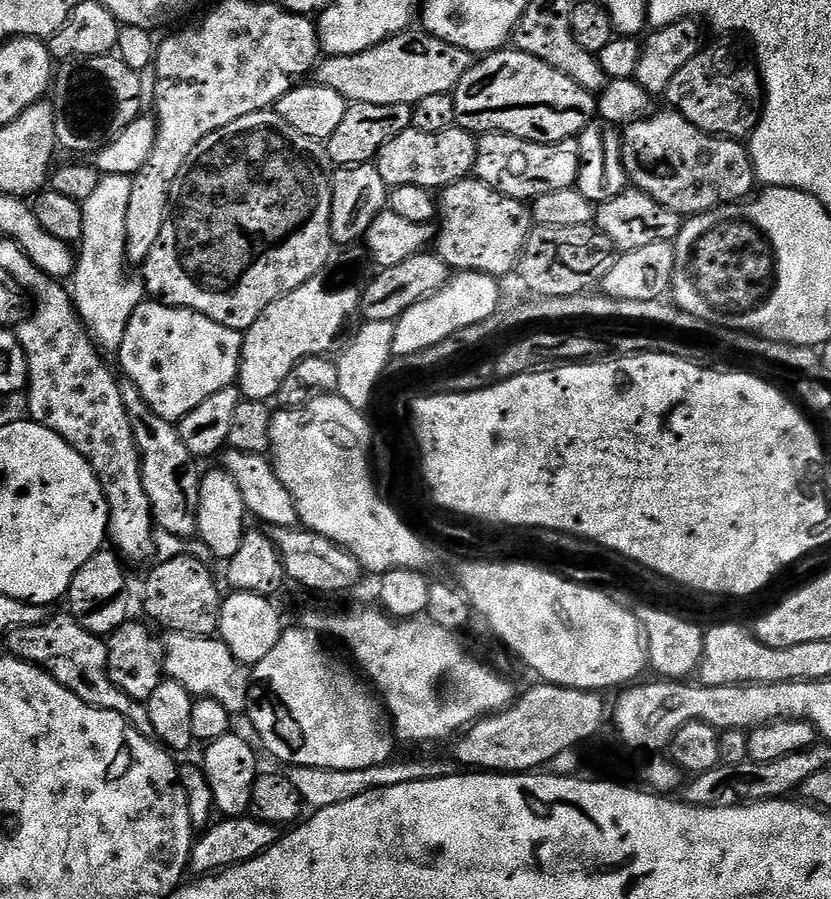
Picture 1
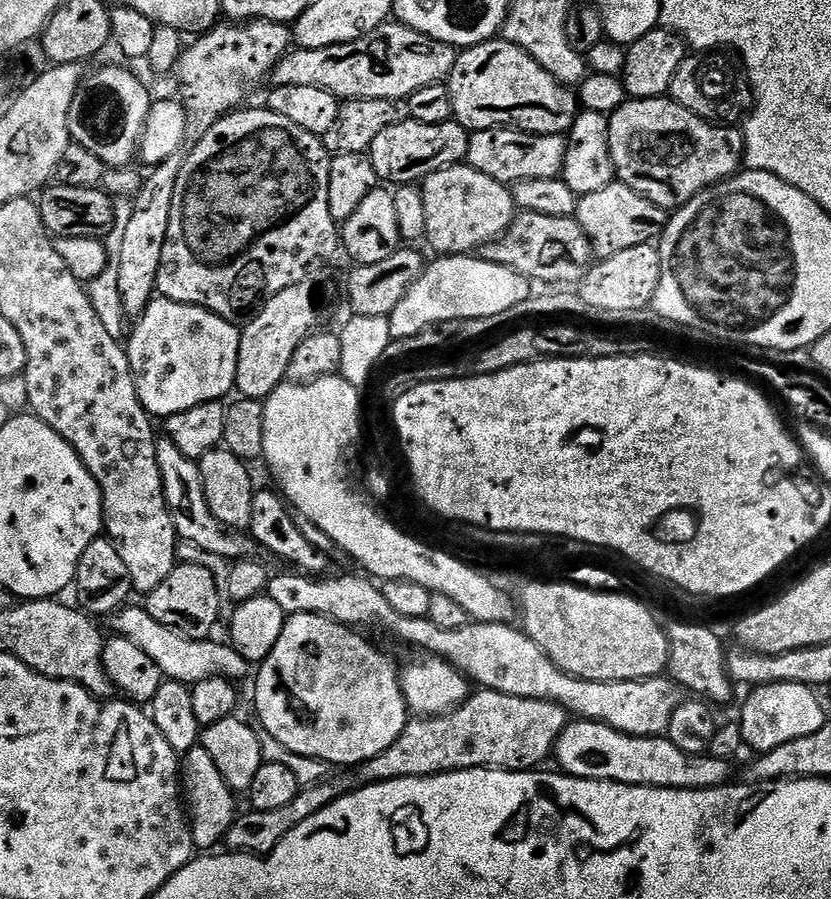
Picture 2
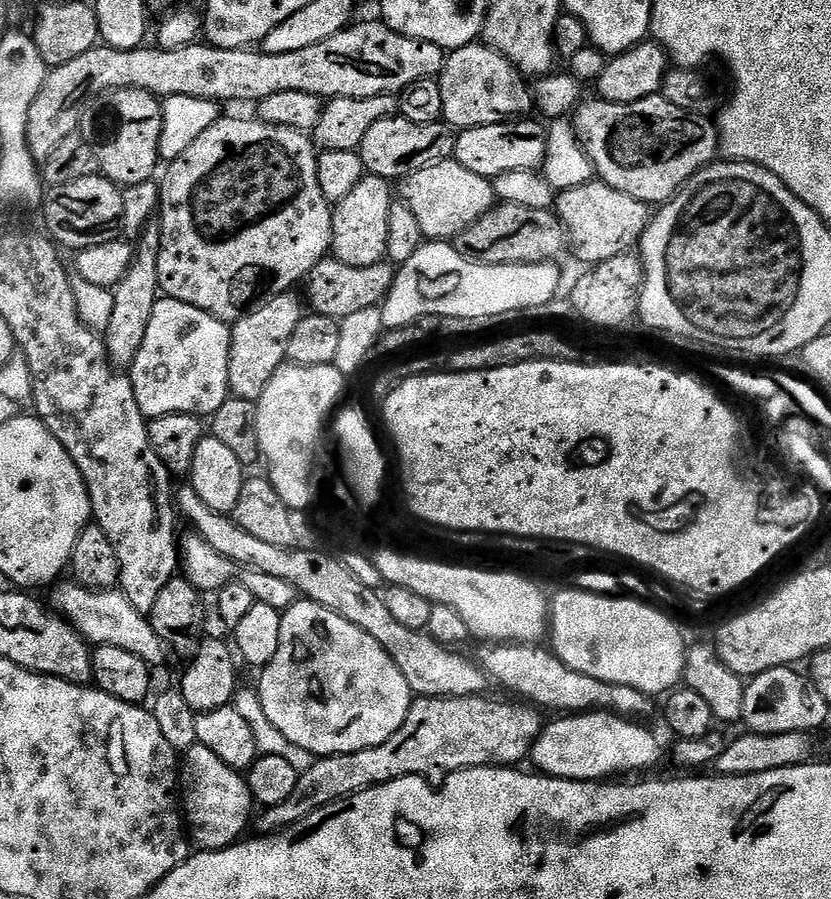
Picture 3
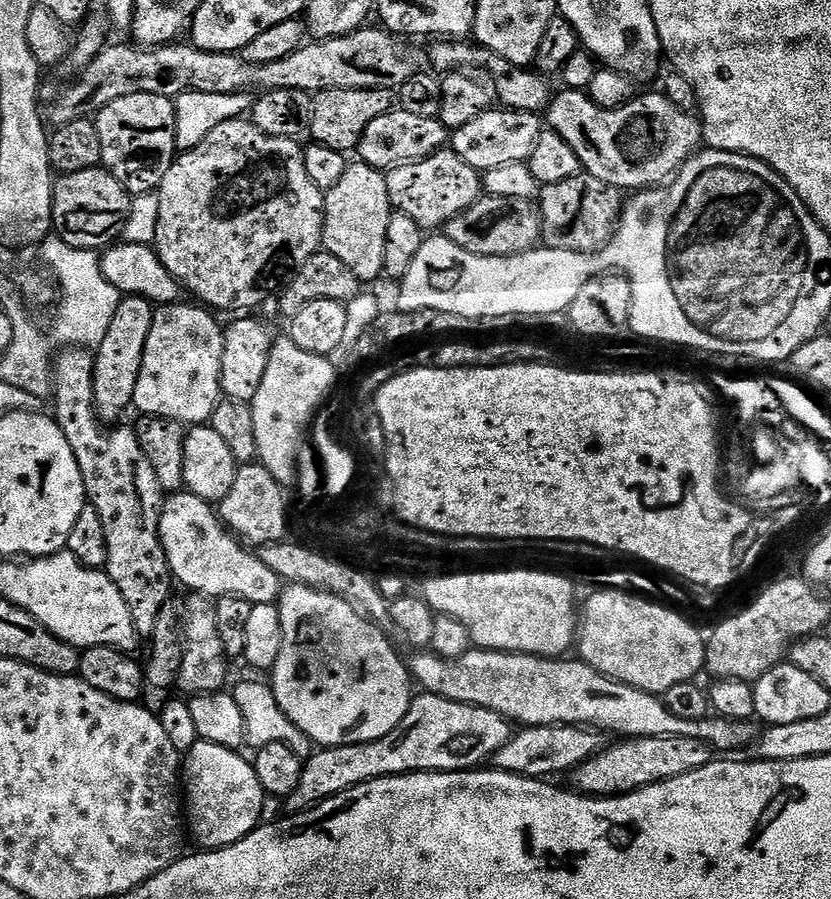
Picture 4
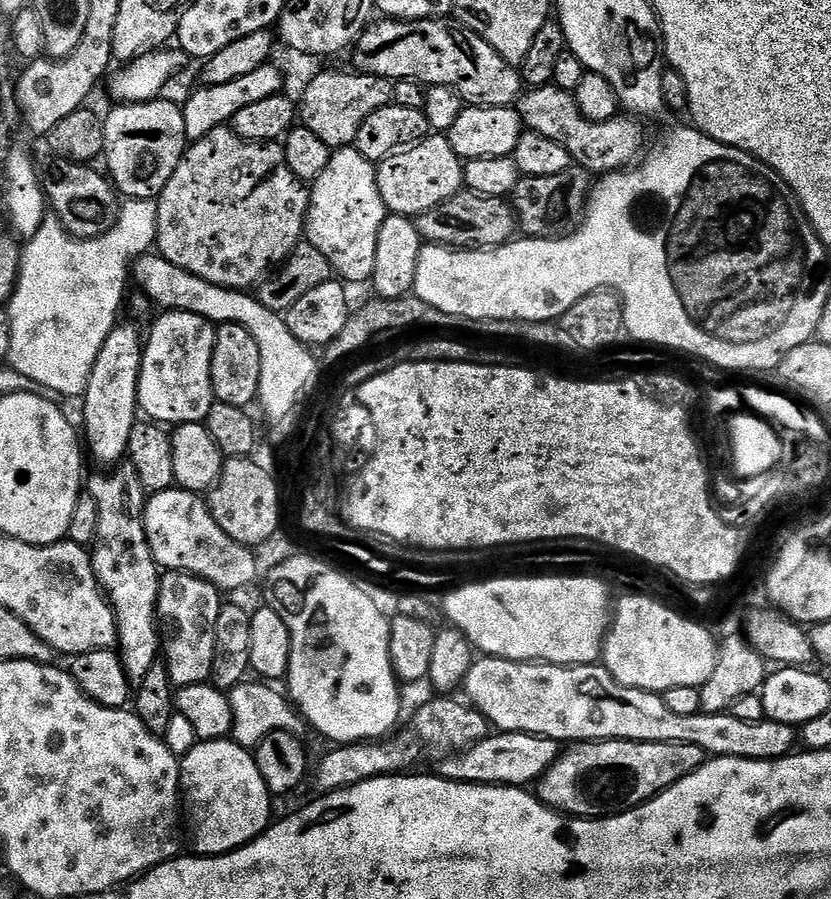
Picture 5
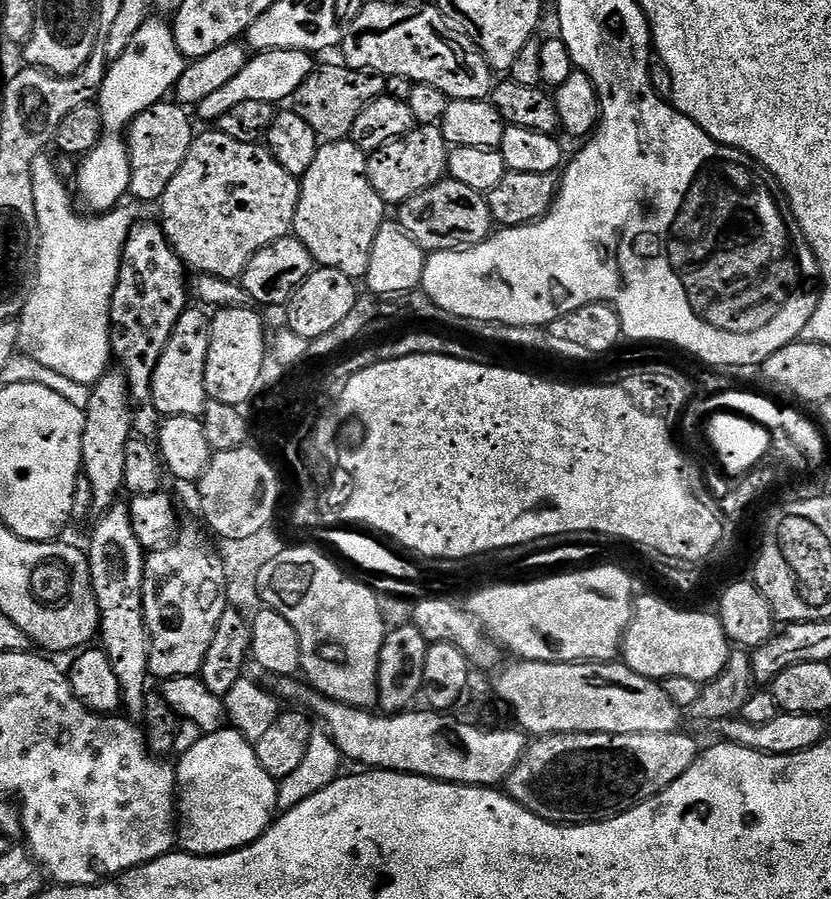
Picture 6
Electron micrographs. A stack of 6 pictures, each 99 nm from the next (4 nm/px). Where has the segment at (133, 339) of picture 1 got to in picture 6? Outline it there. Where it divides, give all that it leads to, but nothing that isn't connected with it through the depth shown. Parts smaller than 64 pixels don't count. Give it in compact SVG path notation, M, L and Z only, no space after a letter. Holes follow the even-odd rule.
M189 307L176 320L172 333L168 336L166 346L162 350L162 358L158 358L158 366L152 379L152 401L161 417L204 415L204 405L208 403L206 390L206 354L210 346L208 329L209 317L199 312L199 307Z

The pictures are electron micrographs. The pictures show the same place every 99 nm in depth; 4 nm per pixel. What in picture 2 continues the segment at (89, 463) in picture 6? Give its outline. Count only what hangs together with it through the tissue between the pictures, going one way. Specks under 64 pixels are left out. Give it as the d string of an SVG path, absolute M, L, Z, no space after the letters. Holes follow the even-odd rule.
M171 156L166 162L155 165L152 173L144 176L144 185L135 193L132 200L133 213L127 223L119 251L115 253L114 263L118 270L119 297L125 317L139 318L157 295L156 279L158 266L162 266L162 246L166 246L166 234L170 226L170 210L174 206L174 186L178 182L180 167L184 156Z

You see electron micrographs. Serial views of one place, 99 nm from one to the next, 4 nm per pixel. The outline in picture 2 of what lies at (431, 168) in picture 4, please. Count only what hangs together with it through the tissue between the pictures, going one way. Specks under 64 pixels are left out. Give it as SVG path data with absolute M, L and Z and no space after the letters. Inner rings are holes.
M467 162L434 170L434 174L427 176L419 185L419 189L422 202L426 205L426 244L440 256L466 256L483 249L485 244L499 240L518 215L518 207L512 196L513 189L490 178L490 174L474 170Z

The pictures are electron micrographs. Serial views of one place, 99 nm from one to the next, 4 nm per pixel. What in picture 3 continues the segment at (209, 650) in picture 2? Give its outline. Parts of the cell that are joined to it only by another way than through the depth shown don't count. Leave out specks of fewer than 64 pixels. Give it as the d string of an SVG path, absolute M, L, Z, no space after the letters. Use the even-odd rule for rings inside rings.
M75 582L63 584L55 589L57 592L53 594L52 600L50 599L51 607L80 631L89 645L122 646L122 650L138 654L138 658L142 658L142 662L149 666L157 666L156 664L163 662L164 652L166 653L165 641L161 640L154 630L151 619L145 613L134 610L130 598L126 598L124 592L119 590L98 592L91 588L83 588L81 584Z

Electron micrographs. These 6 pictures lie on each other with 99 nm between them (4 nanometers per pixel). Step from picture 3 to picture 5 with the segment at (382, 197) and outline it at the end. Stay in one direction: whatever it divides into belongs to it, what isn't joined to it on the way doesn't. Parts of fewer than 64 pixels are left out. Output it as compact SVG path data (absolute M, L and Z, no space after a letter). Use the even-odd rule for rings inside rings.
M354 146L338 148L329 155L322 174L318 174L318 178L311 181L308 216L304 220L304 236L307 243L313 244L318 250L322 250L322 254L326 254L326 262L330 262L335 275L341 281L368 284L374 274L374 253L378 251L378 230L382 230L382 222L389 214L382 202L382 194L378 194L376 164L362 158L362 154L358 154Z

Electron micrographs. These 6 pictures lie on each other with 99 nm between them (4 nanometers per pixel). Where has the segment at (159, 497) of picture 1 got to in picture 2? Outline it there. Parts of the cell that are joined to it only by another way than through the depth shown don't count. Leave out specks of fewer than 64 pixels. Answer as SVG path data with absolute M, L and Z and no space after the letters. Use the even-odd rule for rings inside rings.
M166 438L157 439L156 457L164 483L166 506L174 518L177 537L183 543L193 544L198 550L206 550L209 554L218 554L229 562L246 560L257 555L258 545L251 535L225 528L218 522L218 518L214 518L214 514L210 514L210 506L202 490L202 474L197 461L186 458L186 454L182 454L182 450L178 450L178 446L174 446L174 442Z

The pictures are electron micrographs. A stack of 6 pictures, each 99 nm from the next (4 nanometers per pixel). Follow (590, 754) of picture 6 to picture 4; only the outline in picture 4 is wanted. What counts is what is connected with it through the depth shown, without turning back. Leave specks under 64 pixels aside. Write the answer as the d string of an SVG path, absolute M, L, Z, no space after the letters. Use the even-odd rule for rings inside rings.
M642 736L616 742L613 748L605 747L595 752L589 760L582 762L571 773L575 791L586 796L624 796L636 792L647 784L660 784L682 774L690 774L702 766L711 764L714 749L698 738L685 736Z

